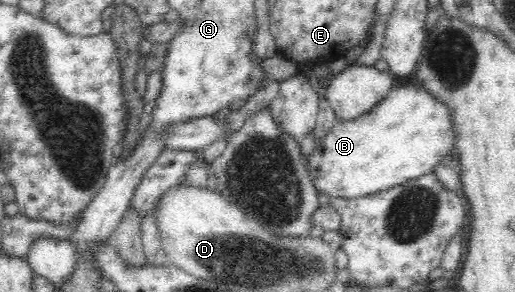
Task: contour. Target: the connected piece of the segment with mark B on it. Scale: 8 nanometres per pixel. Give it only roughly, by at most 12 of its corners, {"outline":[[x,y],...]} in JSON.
{"outline":[[420,85],[336,118],[306,168],[363,198],[428,174],[453,146]]}

